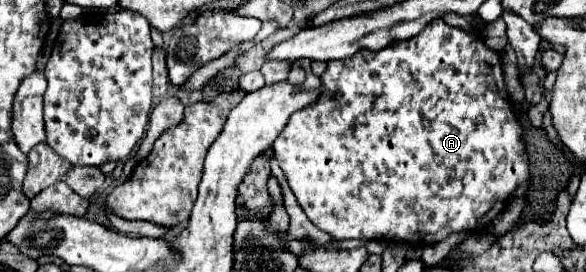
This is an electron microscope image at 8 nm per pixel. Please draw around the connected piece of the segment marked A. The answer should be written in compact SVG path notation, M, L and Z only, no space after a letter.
M436 18L434 22L430 22L428 28L424 28L414 38L406 42L394 42L394 46L386 46L386 50L380 50L378 54L362 50L362 54L354 54L354 58L328 62L328 68L320 80L322 80L322 92L318 100L290 116L288 124L276 138L272 150L278 158L280 168L284 170L288 186L292 188L294 196L298 198L298 204L304 208L310 222L316 224L320 230L328 232L336 240L364 238L378 242L402 242L410 246L434 246L446 240L450 234L470 234L486 228L506 208L508 198L516 192L516 188L520 184L530 182L528 154L522 142L524 128L514 116L512 102L508 98L504 70L502 70L502 56L500 52L488 48L480 36L464 28L448 26L442 18Z

